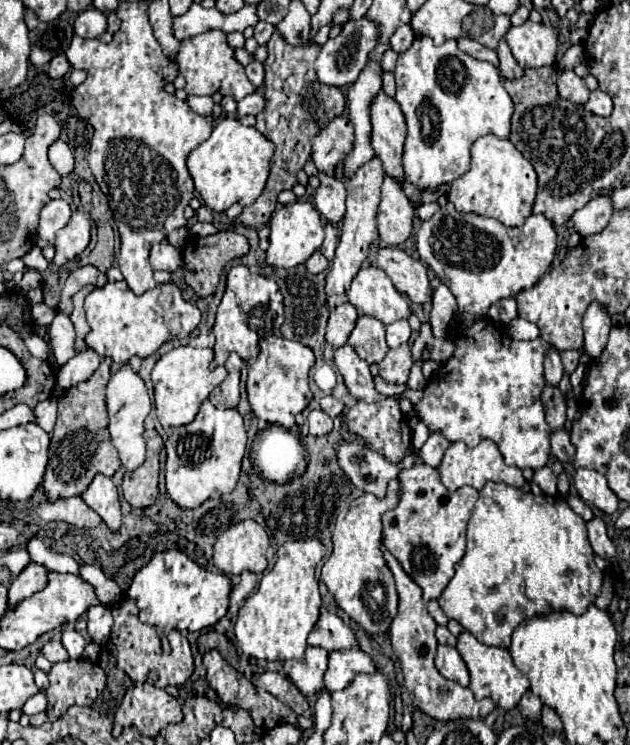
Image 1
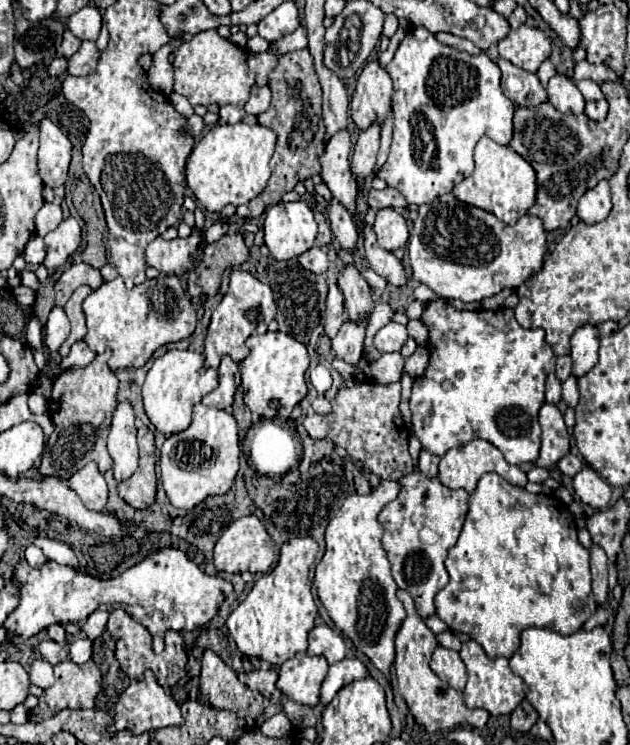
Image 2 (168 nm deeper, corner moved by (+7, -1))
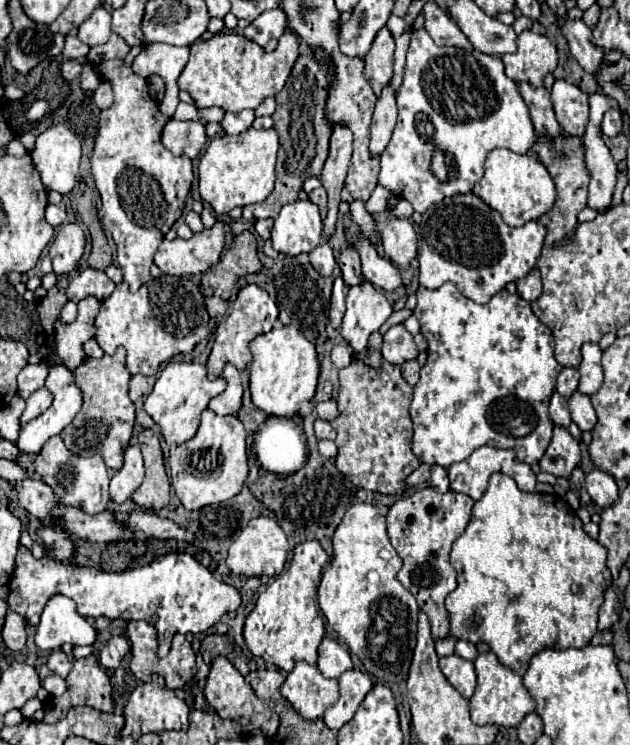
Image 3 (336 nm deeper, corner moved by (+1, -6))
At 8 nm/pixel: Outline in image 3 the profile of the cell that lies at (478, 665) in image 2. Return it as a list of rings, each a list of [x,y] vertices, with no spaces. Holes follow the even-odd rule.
[[[481,653],[475,659],[475,671],[477,671],[477,689],[471,701],[471,719],[475,725],[497,725],[497,727],[517,727],[525,715],[535,711],[535,701],[529,695],[529,691],[523,687],[523,681],[519,675],[515,675],[511,669],[503,667],[495,653]]]

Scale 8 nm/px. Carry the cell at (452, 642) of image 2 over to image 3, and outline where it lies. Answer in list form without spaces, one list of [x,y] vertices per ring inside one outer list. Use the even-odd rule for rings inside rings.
[[[457,641],[457,647],[455,647],[455,653],[463,659],[469,659],[469,661],[475,661],[477,657],[477,647],[469,641]]]

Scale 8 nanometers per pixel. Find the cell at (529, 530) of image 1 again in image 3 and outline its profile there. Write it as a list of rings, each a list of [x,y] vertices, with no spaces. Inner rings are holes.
[[[493,473],[485,495],[475,501],[465,533],[451,549],[451,565],[457,571],[457,589],[445,599],[451,615],[451,635],[471,643],[487,643],[499,663],[517,675],[525,675],[529,661],[543,649],[581,649],[597,633],[597,611],[605,591],[613,585],[605,565],[605,547],[583,531],[577,513],[559,495],[525,493],[517,483]]]

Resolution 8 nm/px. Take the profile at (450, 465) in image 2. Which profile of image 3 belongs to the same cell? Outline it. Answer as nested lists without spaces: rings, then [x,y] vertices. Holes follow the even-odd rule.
[[[479,447],[475,449],[465,461],[461,463],[453,463],[449,467],[449,479],[451,479],[451,489],[455,493],[463,493],[463,495],[469,495],[471,499],[479,499],[485,489],[487,489],[487,479],[491,473],[505,473],[509,477],[513,477],[517,481],[517,485],[523,489],[523,491],[529,491],[533,493],[535,491],[535,485],[537,485],[537,479],[535,479],[535,473],[531,471],[531,467],[527,463],[521,463],[515,459],[515,451],[513,449],[495,449],[495,447]]]

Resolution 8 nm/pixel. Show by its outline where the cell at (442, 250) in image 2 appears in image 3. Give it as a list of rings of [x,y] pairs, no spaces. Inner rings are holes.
[[[473,193],[447,197],[423,213],[419,241],[419,283],[427,289],[437,289],[451,281],[457,289],[475,303],[487,303],[491,295],[507,283],[525,277],[541,255],[547,229],[539,221],[529,221],[523,227],[503,223],[499,211],[491,209]]]

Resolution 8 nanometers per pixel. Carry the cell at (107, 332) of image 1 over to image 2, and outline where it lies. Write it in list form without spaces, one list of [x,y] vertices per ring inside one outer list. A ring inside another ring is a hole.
[[[165,274],[155,280],[145,280],[131,290],[125,288],[121,278],[103,282],[83,300],[83,312],[87,318],[85,344],[99,354],[99,342],[103,342],[113,352],[109,358],[109,368],[113,372],[119,368],[143,366],[159,346],[189,338],[197,324],[195,308],[185,296],[181,280]]]

